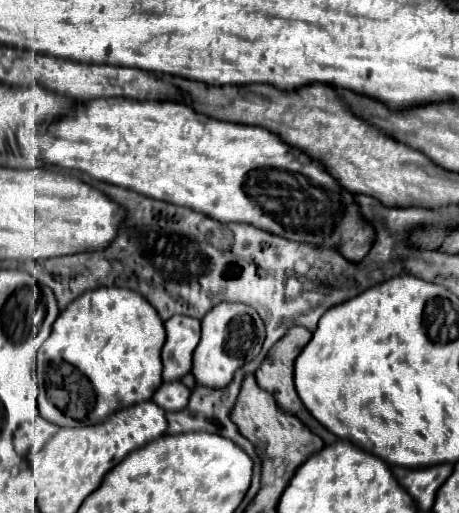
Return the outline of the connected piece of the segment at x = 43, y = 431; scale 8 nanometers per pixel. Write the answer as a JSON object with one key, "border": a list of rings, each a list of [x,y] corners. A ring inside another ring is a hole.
{"border":[[[38,414],[38,418],[24,422],[20,428],[26,432],[26,440],[28,440],[28,446],[30,446],[28,452],[38,452],[50,440],[50,436],[58,430],[56,424],[50,424],[40,414]]]}

